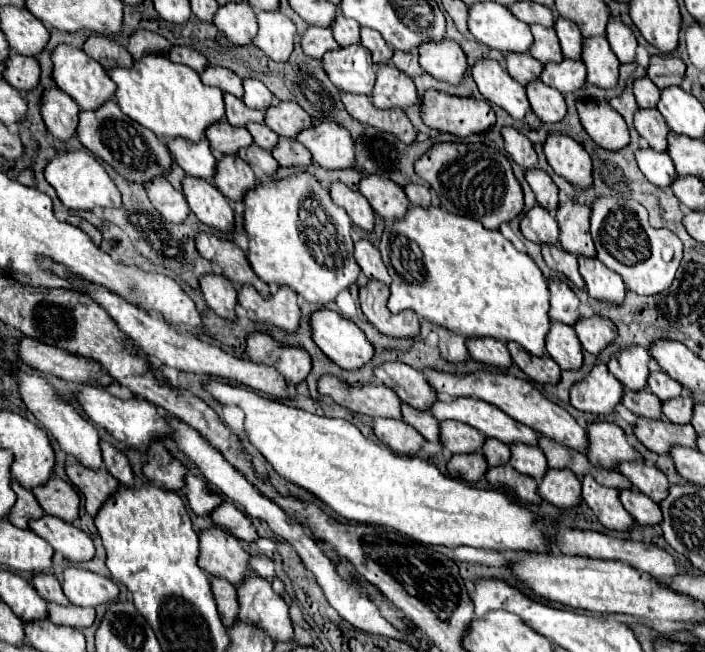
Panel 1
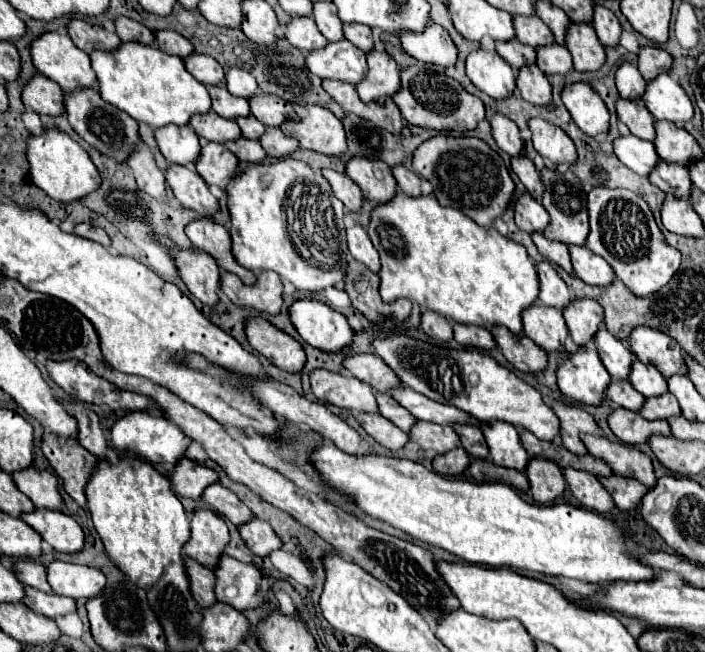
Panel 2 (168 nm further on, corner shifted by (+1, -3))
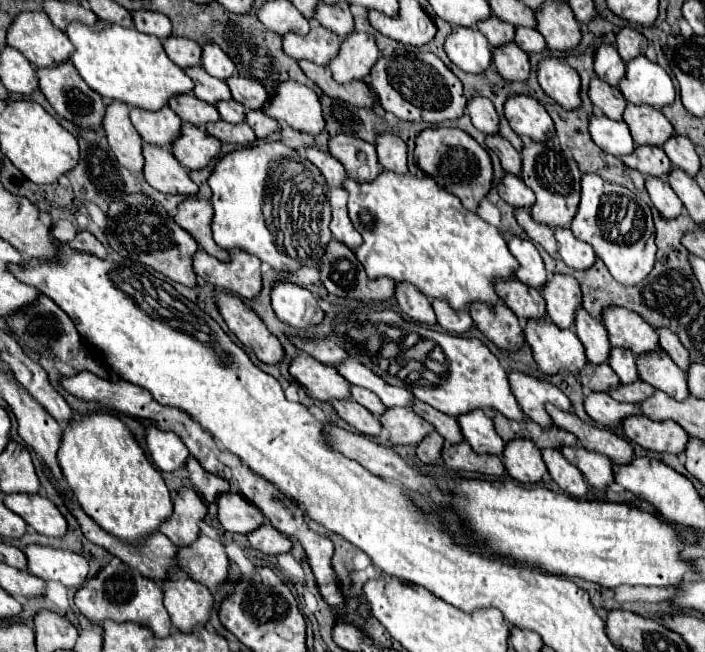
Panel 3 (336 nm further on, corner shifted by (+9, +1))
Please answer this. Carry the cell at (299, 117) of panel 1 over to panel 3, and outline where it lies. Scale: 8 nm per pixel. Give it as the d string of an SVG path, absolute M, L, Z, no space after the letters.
M232 75L226 79L226 85L232 91L232 97L238 103L244 103L250 109L262 109L262 105L268 101L268 93L256 79L246 79L240 75Z

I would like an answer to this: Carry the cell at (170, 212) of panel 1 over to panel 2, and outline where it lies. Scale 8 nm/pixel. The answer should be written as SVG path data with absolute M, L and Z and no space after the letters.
M140 143L140 149L134 151L134 155L128 159L128 165L134 171L138 189L154 199L164 201L166 199L166 179L164 173L156 167L154 155L146 143Z

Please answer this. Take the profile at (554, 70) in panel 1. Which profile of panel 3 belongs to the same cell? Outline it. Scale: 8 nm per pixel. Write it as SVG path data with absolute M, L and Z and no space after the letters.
M516 27L514 41L526 53L530 53L530 51L544 51L546 49L544 37L536 29L530 29L530 27Z

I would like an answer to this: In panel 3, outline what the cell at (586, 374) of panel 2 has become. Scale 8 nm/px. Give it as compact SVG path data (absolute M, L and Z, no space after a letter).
M526 319L522 335L532 349L534 361L548 375L558 371L578 373L588 363L584 347L572 329L560 329L548 319Z

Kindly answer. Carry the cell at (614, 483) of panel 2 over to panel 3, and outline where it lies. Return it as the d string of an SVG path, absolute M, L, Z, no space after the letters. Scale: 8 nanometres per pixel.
M576 445L576 447L560 447L562 455L574 463L582 475L586 477L586 481L596 487L596 489L606 489L612 481L614 481L614 475L612 475L612 463L608 457L600 455L600 453L594 453L594 451L586 451L582 445Z

